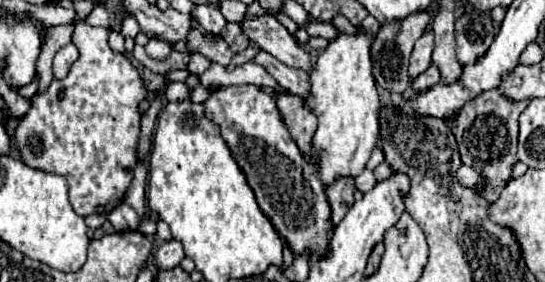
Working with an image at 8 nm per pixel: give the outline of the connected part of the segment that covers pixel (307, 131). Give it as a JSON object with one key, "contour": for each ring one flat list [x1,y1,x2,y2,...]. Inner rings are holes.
{"contour":[[275,93,273,99,275,99,277,109,283,117,283,123,289,129,291,137,295,139,299,151,303,155,309,155,311,159,315,159,313,149,311,149,311,137,313,137,313,131,317,129,317,117,307,107,303,107,299,97,295,97,291,93]]}

